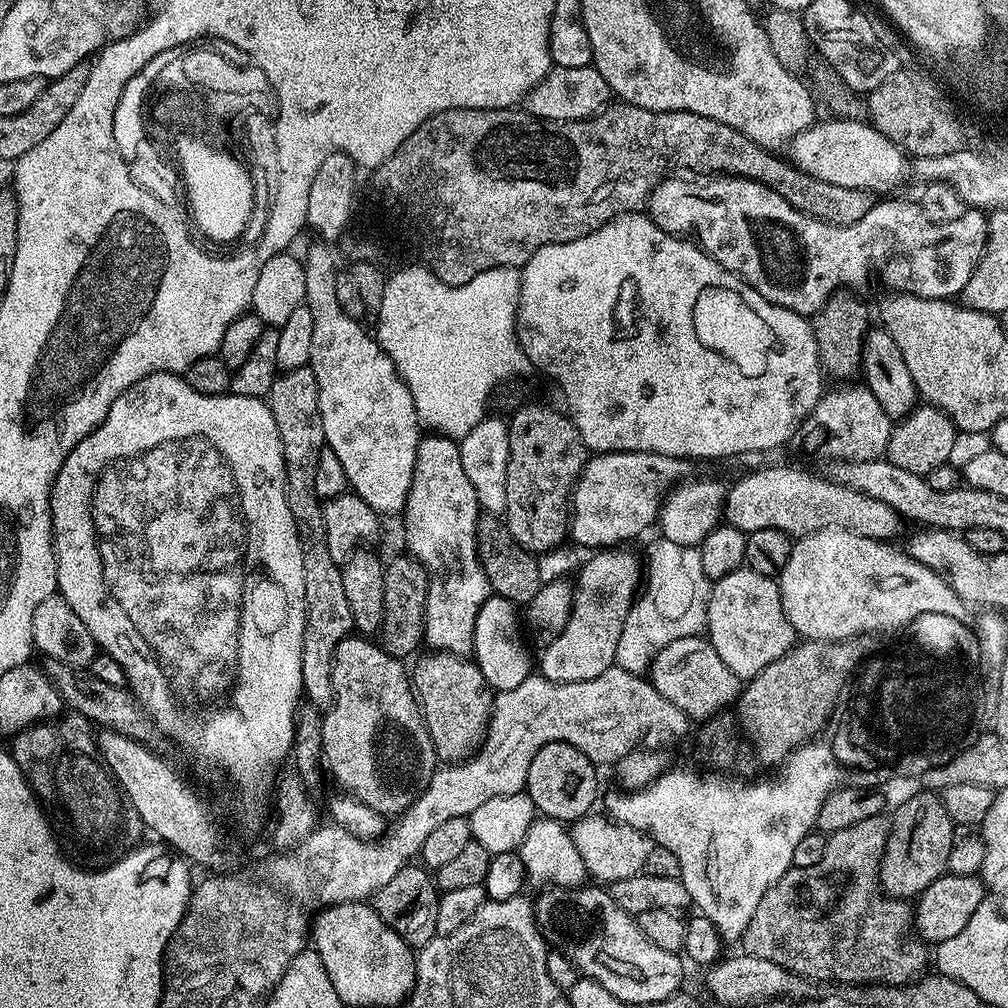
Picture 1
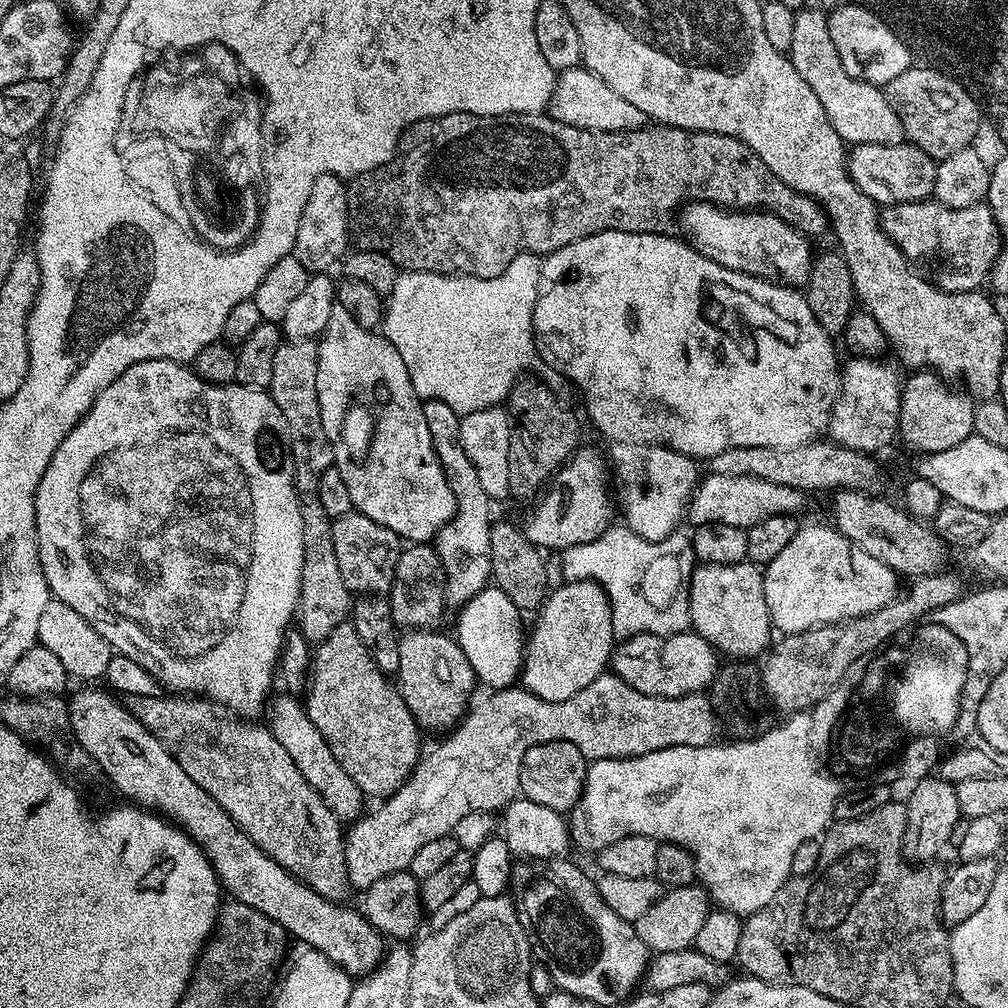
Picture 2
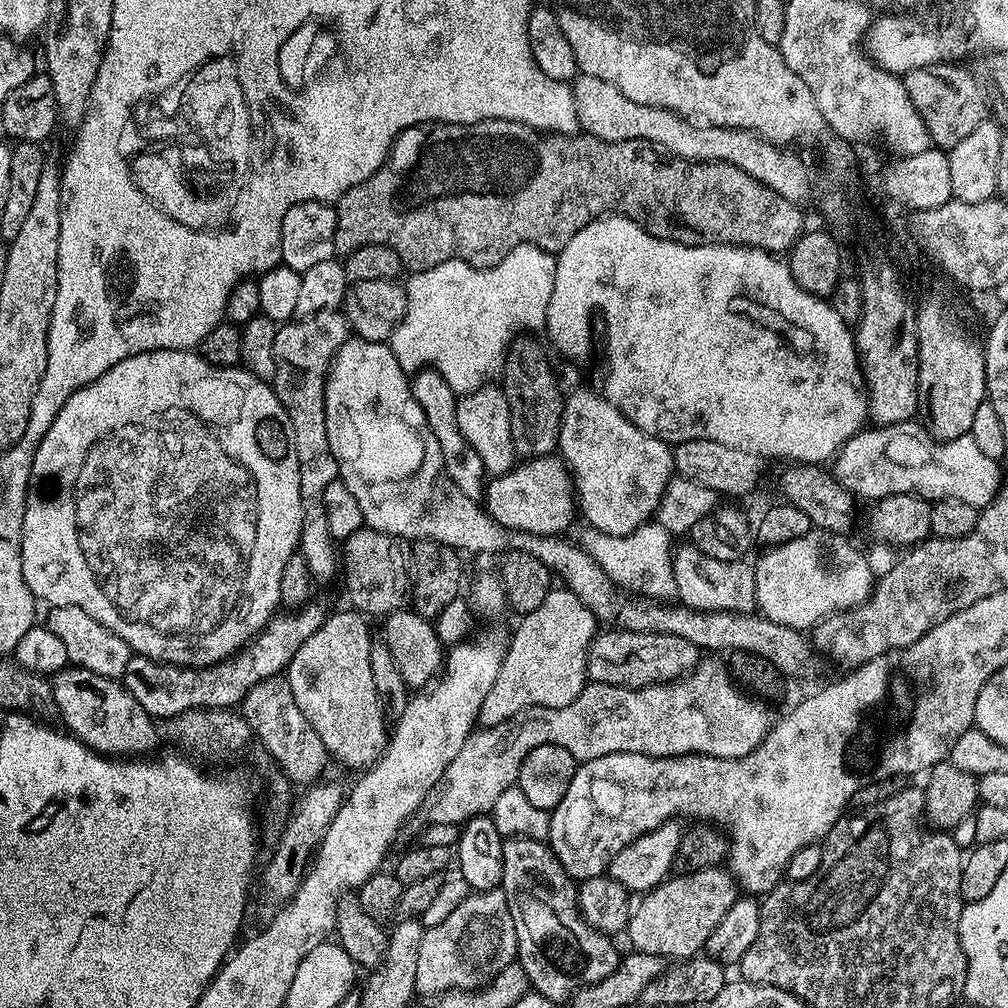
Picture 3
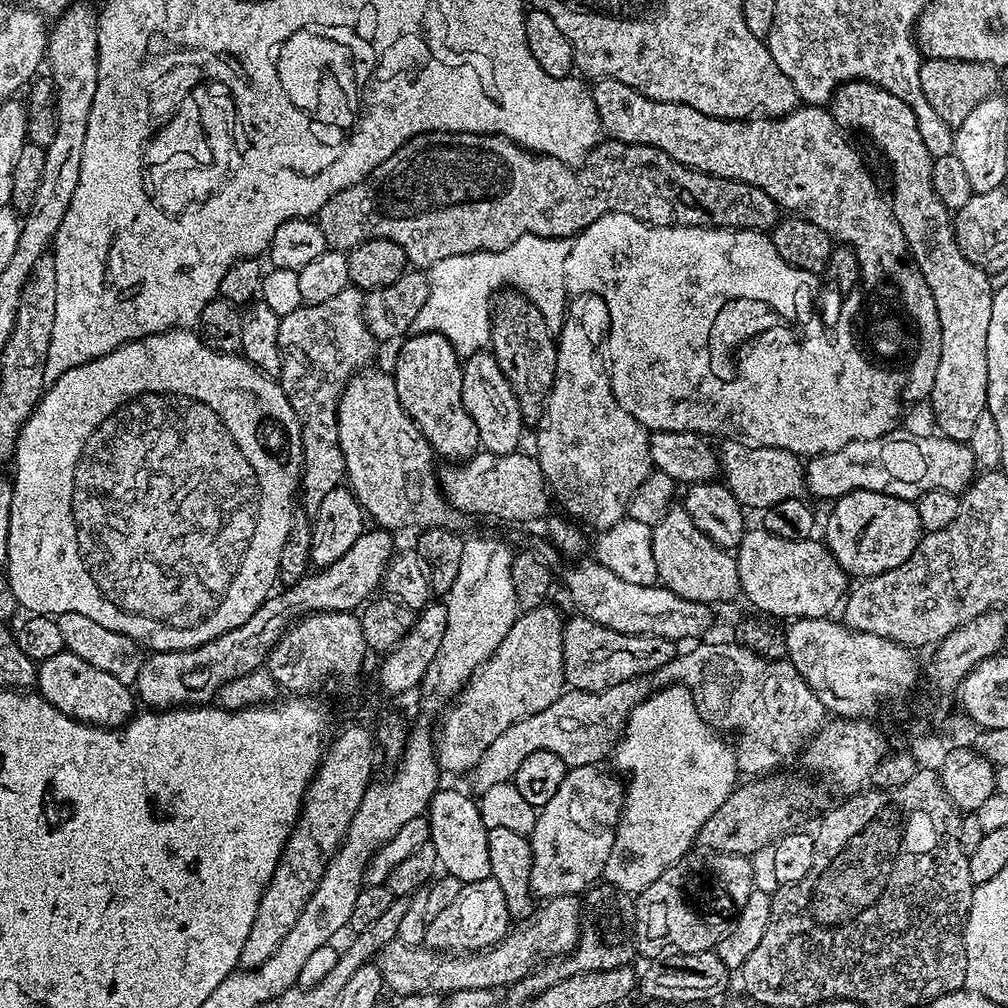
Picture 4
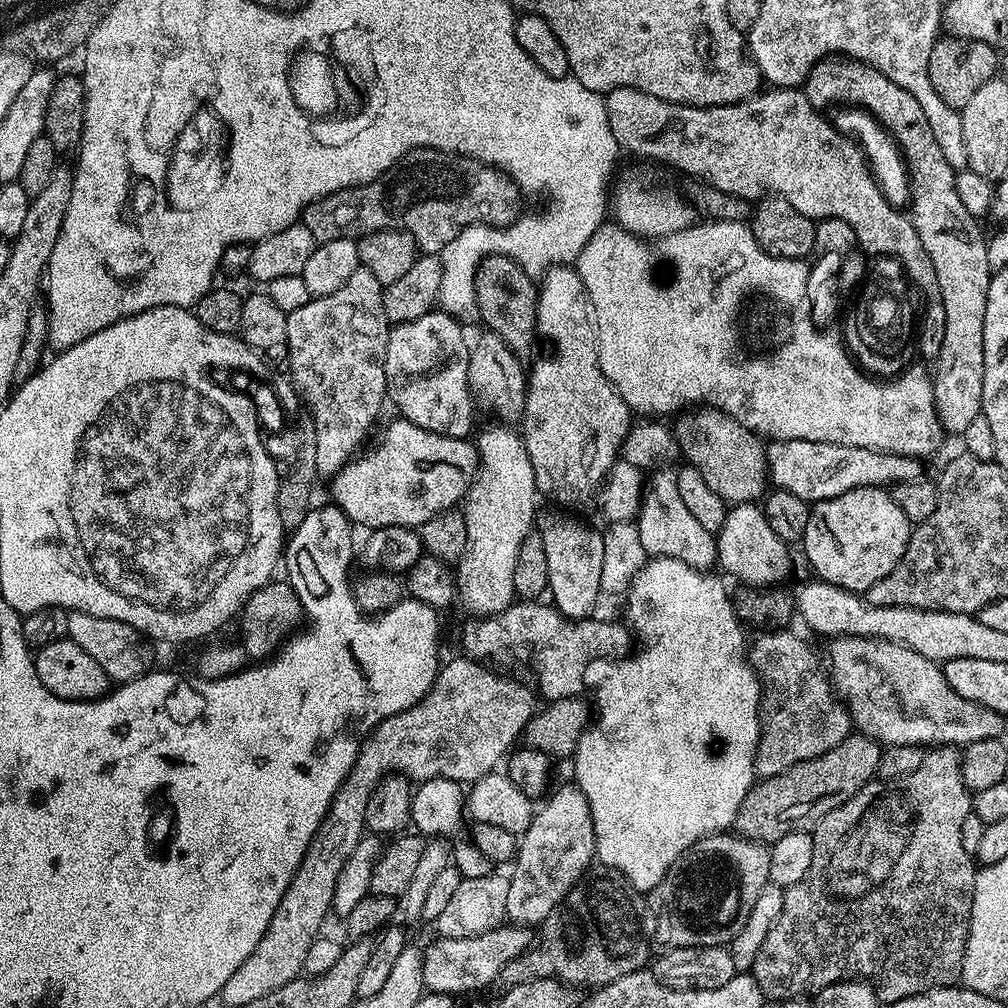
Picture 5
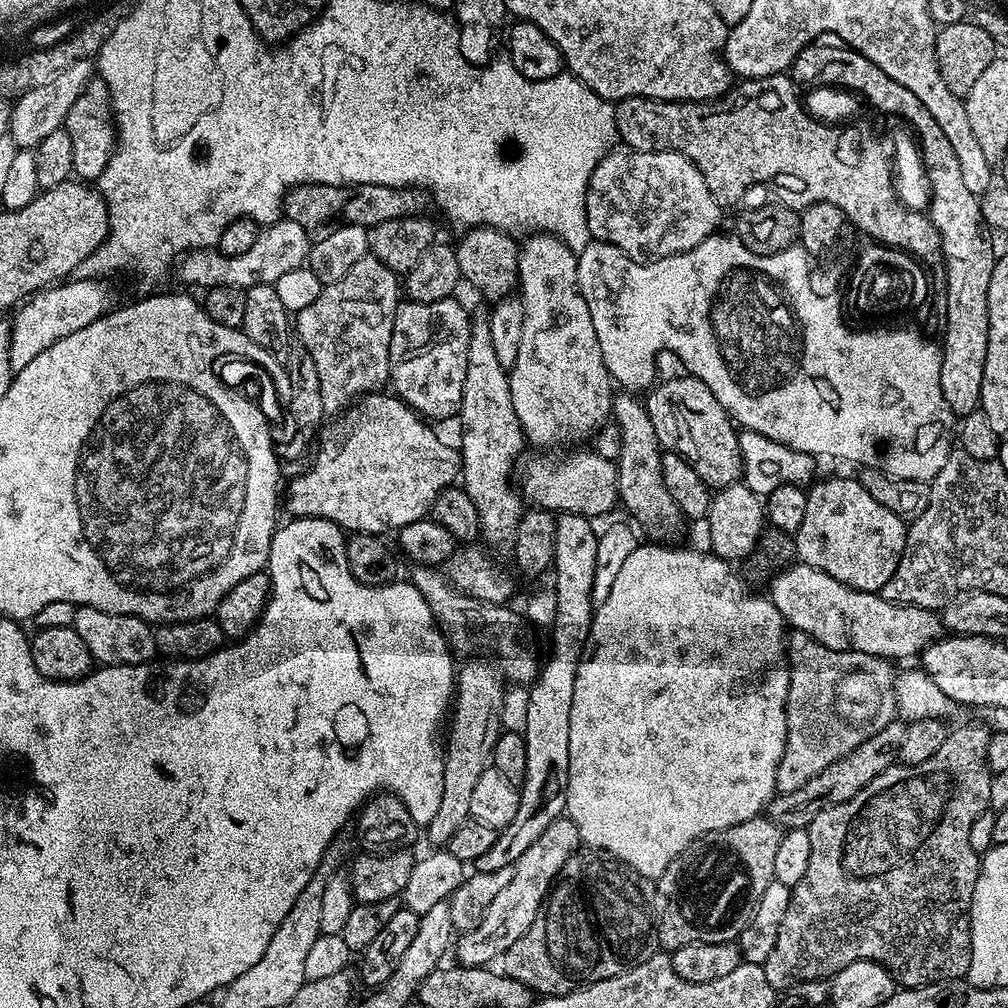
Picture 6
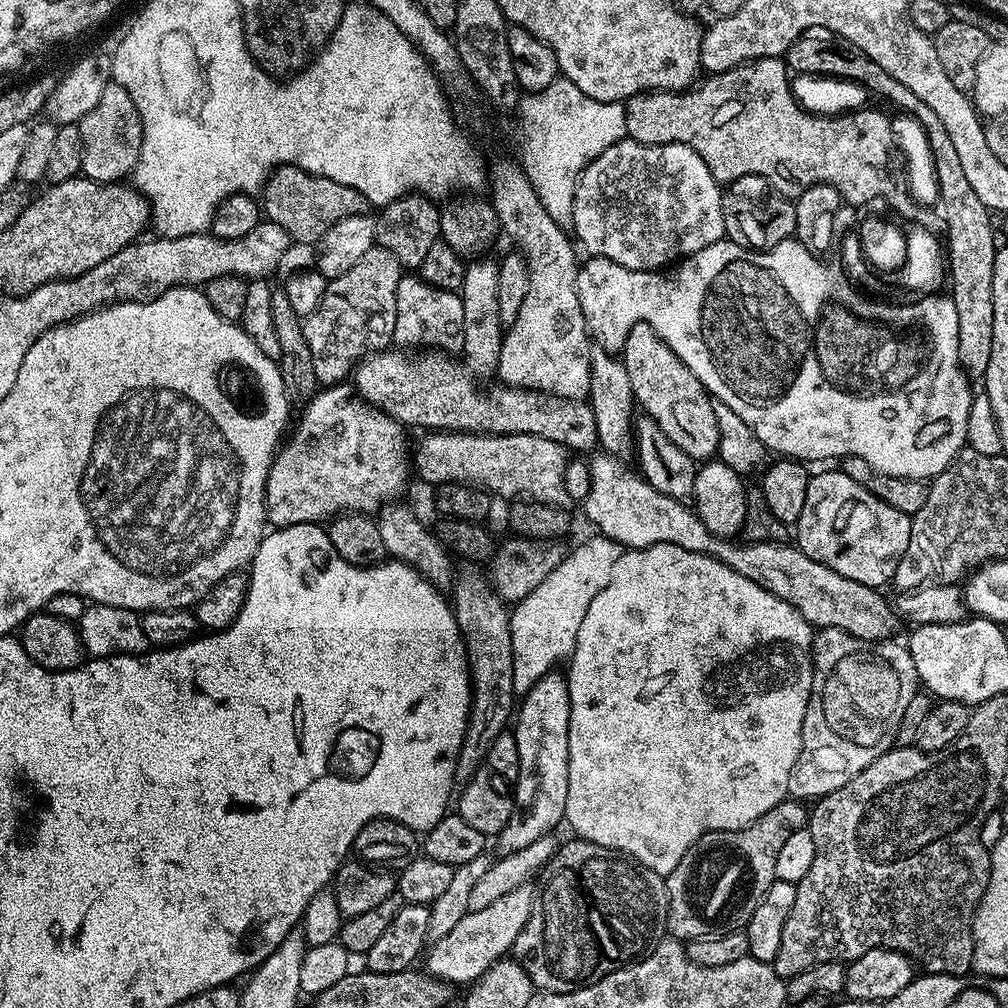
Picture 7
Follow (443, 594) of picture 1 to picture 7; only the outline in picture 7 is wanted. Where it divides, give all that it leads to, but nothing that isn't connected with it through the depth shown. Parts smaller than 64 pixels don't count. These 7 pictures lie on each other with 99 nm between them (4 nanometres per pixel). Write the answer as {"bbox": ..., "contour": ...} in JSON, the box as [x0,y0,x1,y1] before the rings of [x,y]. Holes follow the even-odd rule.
{"bbox":[394,274,463,354],"contour":[[[418,274],[401,275],[396,291],[394,340],[400,346],[423,346],[456,354],[463,349],[462,298],[459,292],[430,286]]]}

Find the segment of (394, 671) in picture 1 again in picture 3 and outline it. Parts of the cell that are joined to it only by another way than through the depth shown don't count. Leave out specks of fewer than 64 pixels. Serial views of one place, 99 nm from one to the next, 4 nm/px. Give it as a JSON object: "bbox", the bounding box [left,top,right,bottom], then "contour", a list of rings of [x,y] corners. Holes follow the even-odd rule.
{"bbox":[286,610,390,770],"contour":[[[347,610],[348,612],[336,612],[327,617],[322,626],[318,626],[318,630],[314,630],[314,634],[310,634],[310,638],[306,638],[306,642],[302,642],[302,646],[298,646],[298,650],[294,654],[294,658],[288,663],[286,669],[286,677],[290,684],[291,693],[294,694],[294,700],[298,704],[298,708],[302,710],[302,714],[306,716],[306,721],[314,726],[314,730],[318,730],[318,738],[322,738],[322,746],[326,746],[329,757],[341,760],[348,768],[360,768],[356,770],[367,770],[372,765],[377,764],[380,756],[388,749],[390,743],[390,720],[385,715],[383,704],[380,701],[377,690],[374,688],[373,671],[370,664],[370,652],[374,645],[374,639],[368,633],[369,621],[365,619],[361,613],[355,610]]]}

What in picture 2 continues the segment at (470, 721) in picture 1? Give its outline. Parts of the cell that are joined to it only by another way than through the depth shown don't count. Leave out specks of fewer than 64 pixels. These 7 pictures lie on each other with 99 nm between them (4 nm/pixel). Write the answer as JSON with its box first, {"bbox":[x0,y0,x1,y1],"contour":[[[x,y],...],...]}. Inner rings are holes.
{"bbox":[395,630,478,730],"contour":[[[408,630],[399,637],[397,646],[399,663],[395,675],[400,678],[398,679],[400,696],[406,702],[417,724],[424,730],[448,727],[451,729],[459,724],[470,707],[470,701],[473,699],[472,691],[478,688],[476,670],[470,666],[466,654],[451,635],[443,636],[442,633],[440,630]]]}

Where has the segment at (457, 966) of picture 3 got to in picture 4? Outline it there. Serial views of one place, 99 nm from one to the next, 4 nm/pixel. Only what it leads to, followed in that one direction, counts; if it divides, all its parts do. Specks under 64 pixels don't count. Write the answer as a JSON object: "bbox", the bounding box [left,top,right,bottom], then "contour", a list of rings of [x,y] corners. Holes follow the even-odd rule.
{"bbox":[424,879,509,954],"contour":[[[494,879],[470,882],[461,886],[458,898],[454,898],[446,910],[438,910],[438,914],[429,919],[424,944],[433,950],[455,950],[460,954],[479,952],[482,948],[499,944],[509,927],[506,894],[500,883]]]}

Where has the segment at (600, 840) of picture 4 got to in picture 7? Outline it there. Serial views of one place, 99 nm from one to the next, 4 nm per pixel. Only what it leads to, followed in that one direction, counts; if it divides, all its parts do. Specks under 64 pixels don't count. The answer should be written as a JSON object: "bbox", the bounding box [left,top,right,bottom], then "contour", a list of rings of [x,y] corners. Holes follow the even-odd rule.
{"bbox":[423,886,532,986],"contour":[[[521,886],[510,890],[510,894],[502,894],[502,898],[486,906],[486,910],[465,913],[462,922],[458,922],[450,934],[435,937],[431,941],[423,957],[423,967],[428,975],[438,980],[447,980],[453,986],[467,986],[481,976],[493,961],[507,957],[511,953],[512,943],[530,918],[532,893],[531,887]]]}

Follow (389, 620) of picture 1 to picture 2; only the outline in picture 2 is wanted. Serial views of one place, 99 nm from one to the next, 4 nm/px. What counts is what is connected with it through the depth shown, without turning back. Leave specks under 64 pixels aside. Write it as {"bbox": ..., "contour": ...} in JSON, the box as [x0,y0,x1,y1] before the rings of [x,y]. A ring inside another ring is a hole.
{"bbox":[386,542,446,630],"contour":[[[412,542],[401,551],[392,590],[386,599],[397,629],[436,630],[441,627],[446,609],[444,566],[431,543]]]}

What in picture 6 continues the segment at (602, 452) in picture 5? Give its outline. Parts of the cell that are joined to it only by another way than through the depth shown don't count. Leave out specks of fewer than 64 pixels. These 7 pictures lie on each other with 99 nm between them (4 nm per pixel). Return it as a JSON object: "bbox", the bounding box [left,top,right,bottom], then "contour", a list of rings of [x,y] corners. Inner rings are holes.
{"bbox":[508,234,614,450],"contour":[[[532,234],[527,237],[525,244],[519,245],[520,275],[518,277],[518,295],[524,302],[524,321],[522,322],[522,338],[518,341],[518,358],[510,366],[508,381],[510,382],[510,398],[514,402],[514,414],[518,414],[520,429],[524,431],[525,441],[529,445],[537,444],[537,449],[552,450],[555,444],[576,444],[579,440],[595,437],[604,424],[609,423],[614,399],[614,381],[608,374],[608,367],[604,364],[602,350],[598,346],[598,334],[594,334],[594,322],[590,318],[590,310],[586,306],[586,298],[582,298],[578,286],[577,253],[571,252],[556,236],[547,234]]]}

